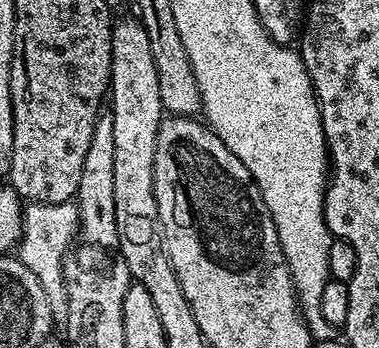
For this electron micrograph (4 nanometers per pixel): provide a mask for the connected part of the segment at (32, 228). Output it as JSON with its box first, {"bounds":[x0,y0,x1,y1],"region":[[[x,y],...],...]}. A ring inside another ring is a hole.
{"bounds":[18,202,78,325],"region":[[[29,202],[23,208],[22,237],[18,244],[18,258],[39,280],[47,296],[49,311],[56,325],[67,317],[67,293],[63,287],[62,259],[78,230],[78,207],[75,202],[64,204],[36,204]]]}

